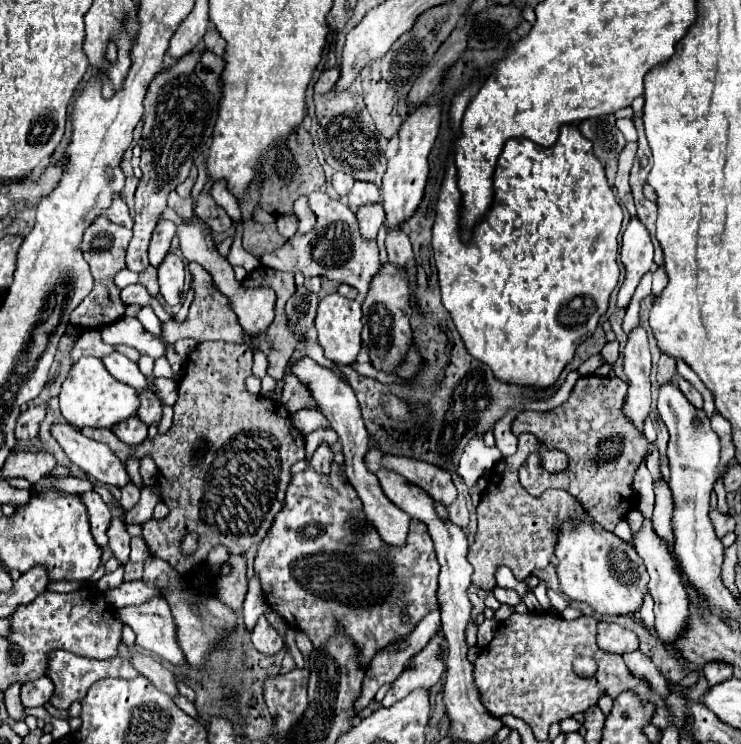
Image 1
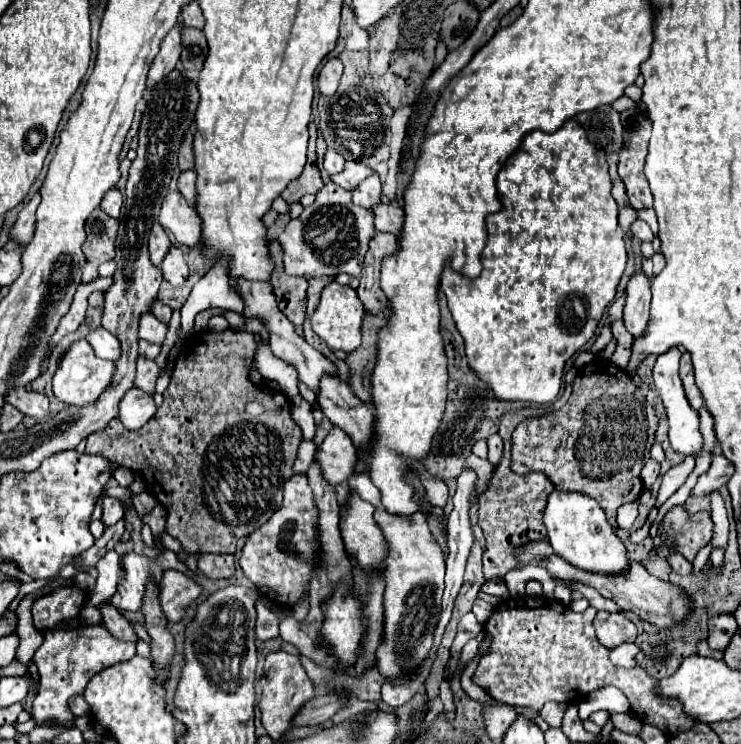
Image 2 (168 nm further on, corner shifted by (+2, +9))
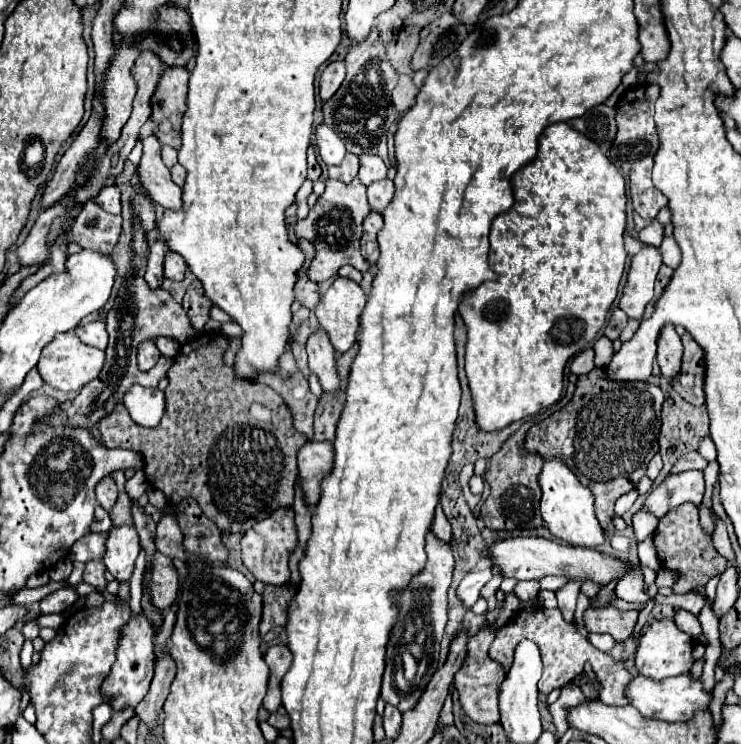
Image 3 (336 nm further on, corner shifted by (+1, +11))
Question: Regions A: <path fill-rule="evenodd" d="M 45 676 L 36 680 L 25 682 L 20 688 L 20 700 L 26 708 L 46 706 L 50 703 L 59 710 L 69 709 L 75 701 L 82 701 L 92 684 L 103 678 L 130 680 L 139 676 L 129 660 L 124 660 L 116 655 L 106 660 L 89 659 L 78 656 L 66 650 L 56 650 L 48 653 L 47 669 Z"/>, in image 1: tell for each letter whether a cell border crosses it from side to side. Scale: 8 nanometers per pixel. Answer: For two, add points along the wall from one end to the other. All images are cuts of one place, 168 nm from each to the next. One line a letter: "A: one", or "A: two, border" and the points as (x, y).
A: two, border (45, 676), (52, 683), (52, 693), (49, 697), (49, 702)

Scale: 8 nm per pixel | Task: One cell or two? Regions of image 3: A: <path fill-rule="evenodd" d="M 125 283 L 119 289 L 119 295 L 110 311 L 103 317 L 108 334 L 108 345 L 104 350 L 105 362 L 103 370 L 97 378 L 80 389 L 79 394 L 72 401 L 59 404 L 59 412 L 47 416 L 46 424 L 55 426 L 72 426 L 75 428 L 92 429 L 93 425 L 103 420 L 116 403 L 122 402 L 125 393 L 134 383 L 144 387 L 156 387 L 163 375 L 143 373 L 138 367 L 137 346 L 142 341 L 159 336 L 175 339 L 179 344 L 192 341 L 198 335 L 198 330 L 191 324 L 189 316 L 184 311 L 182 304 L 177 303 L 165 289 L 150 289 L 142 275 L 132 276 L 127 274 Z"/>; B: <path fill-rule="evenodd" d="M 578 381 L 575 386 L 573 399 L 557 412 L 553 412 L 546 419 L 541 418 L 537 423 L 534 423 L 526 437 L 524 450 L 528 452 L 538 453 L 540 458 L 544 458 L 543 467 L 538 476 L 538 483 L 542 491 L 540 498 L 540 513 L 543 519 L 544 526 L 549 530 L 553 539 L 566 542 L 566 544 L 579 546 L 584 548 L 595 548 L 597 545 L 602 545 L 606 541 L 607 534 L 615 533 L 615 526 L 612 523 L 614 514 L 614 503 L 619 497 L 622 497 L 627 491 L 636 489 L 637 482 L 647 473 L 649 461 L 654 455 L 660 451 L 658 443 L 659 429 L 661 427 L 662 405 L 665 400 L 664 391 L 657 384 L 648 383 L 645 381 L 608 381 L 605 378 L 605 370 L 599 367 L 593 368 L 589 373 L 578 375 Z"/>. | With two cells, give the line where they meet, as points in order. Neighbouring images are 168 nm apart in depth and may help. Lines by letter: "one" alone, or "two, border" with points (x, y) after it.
A: one
B: two, border (544, 459), (558, 456), (588, 488), (593, 496), (596, 519), (608, 533)

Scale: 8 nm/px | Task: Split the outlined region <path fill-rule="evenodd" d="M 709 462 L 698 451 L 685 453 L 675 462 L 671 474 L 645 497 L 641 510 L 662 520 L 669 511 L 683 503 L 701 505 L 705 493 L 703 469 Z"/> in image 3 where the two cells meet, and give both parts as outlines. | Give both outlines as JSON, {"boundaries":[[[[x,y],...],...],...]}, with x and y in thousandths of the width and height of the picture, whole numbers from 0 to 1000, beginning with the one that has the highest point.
{"boundaries":[[[[931,606],[911,621],[911,625],[906,629],[906,637],[930,632],[949,633],[957,621],[958,620],[954,620],[954,617],[946,613],[942,606]]],[[[930,632],[904,637],[870,668],[865,685],[876,687],[888,699],[893,699],[903,687],[922,676],[946,679],[950,663],[949,633]]]]}

